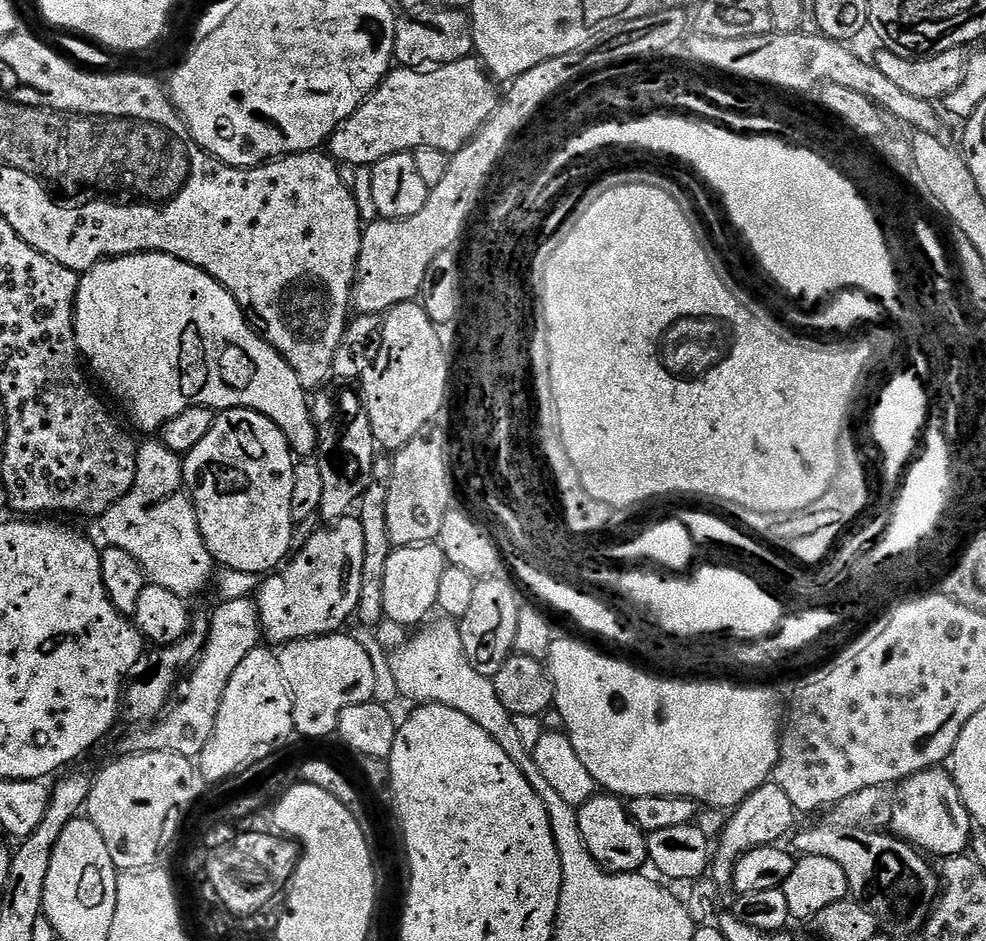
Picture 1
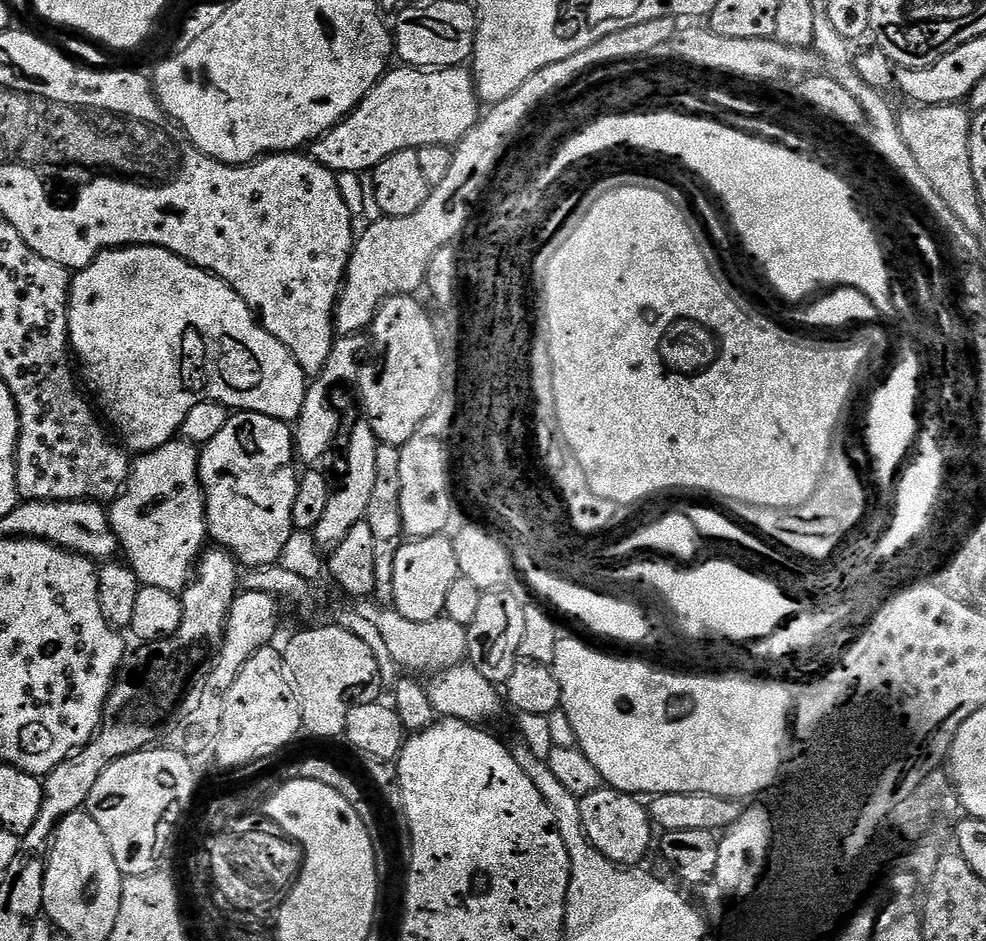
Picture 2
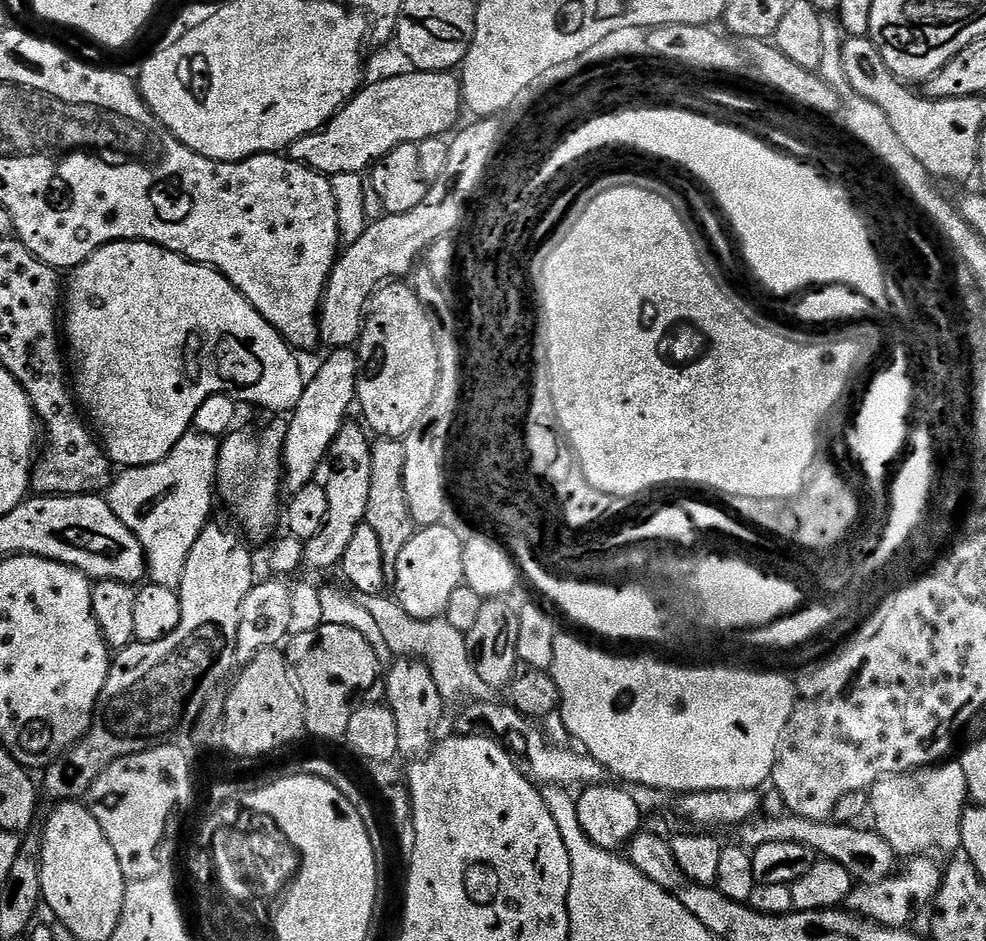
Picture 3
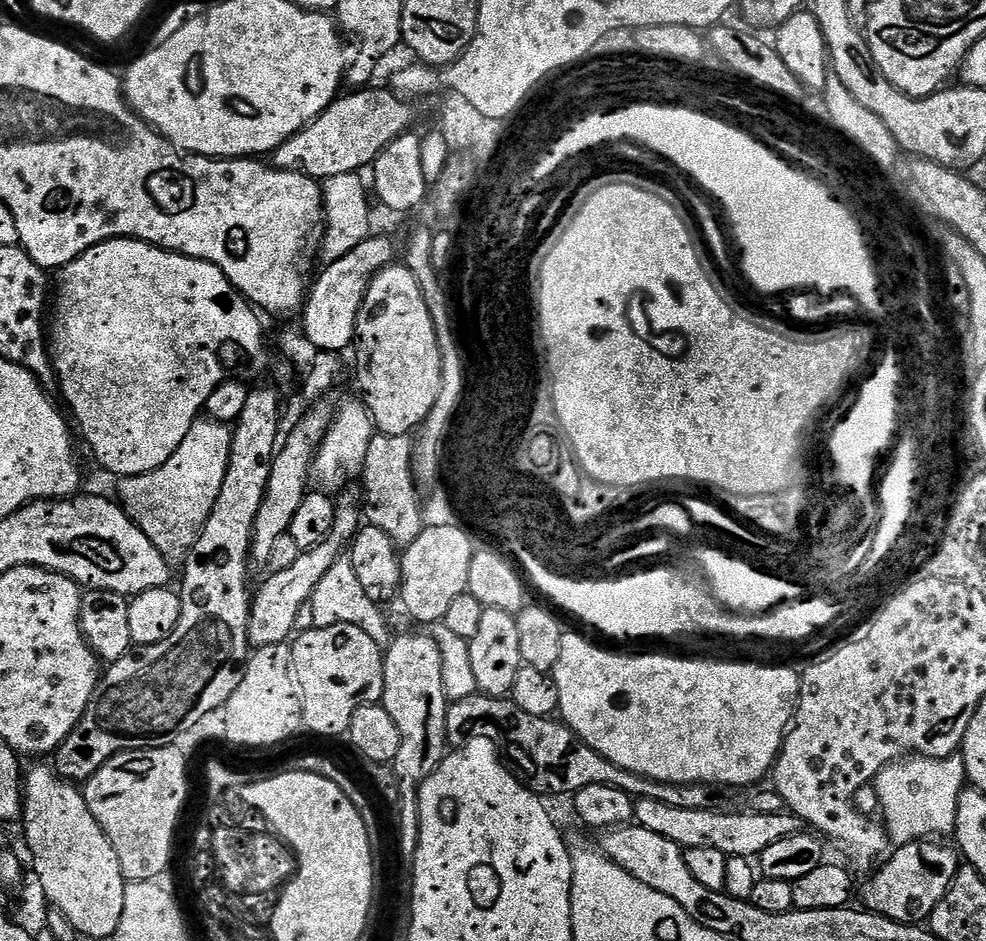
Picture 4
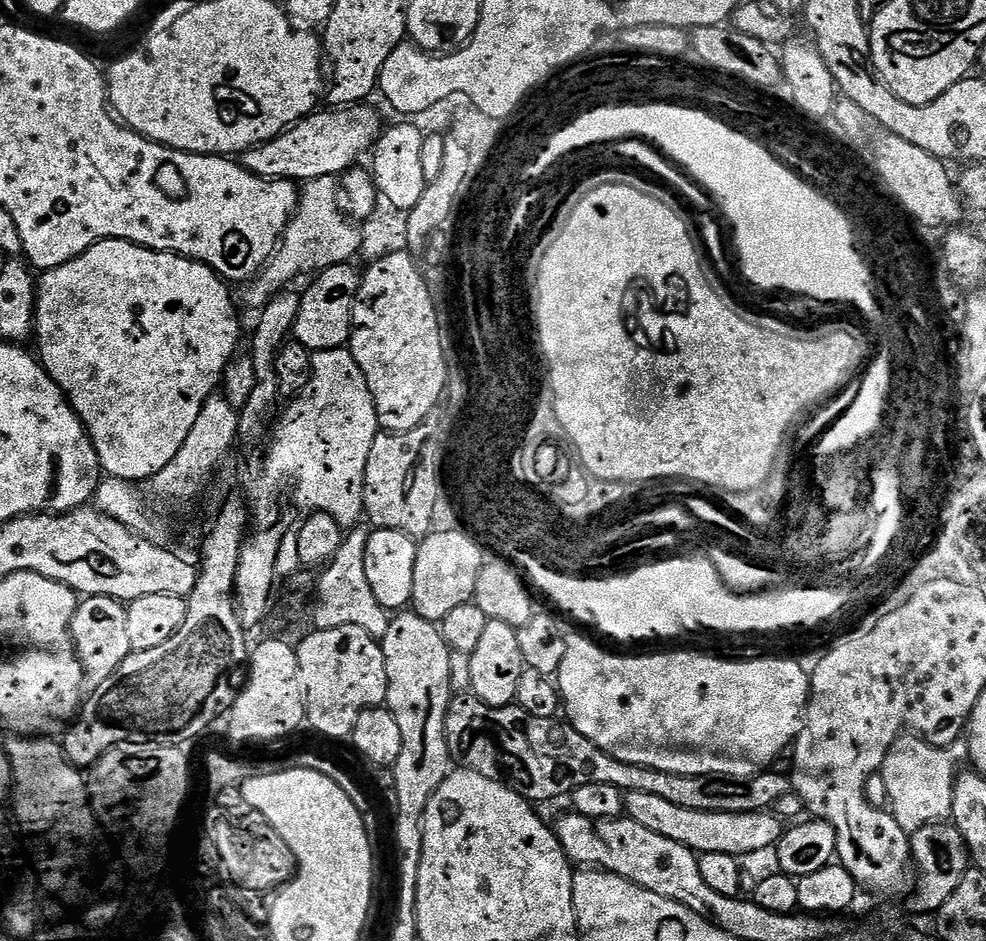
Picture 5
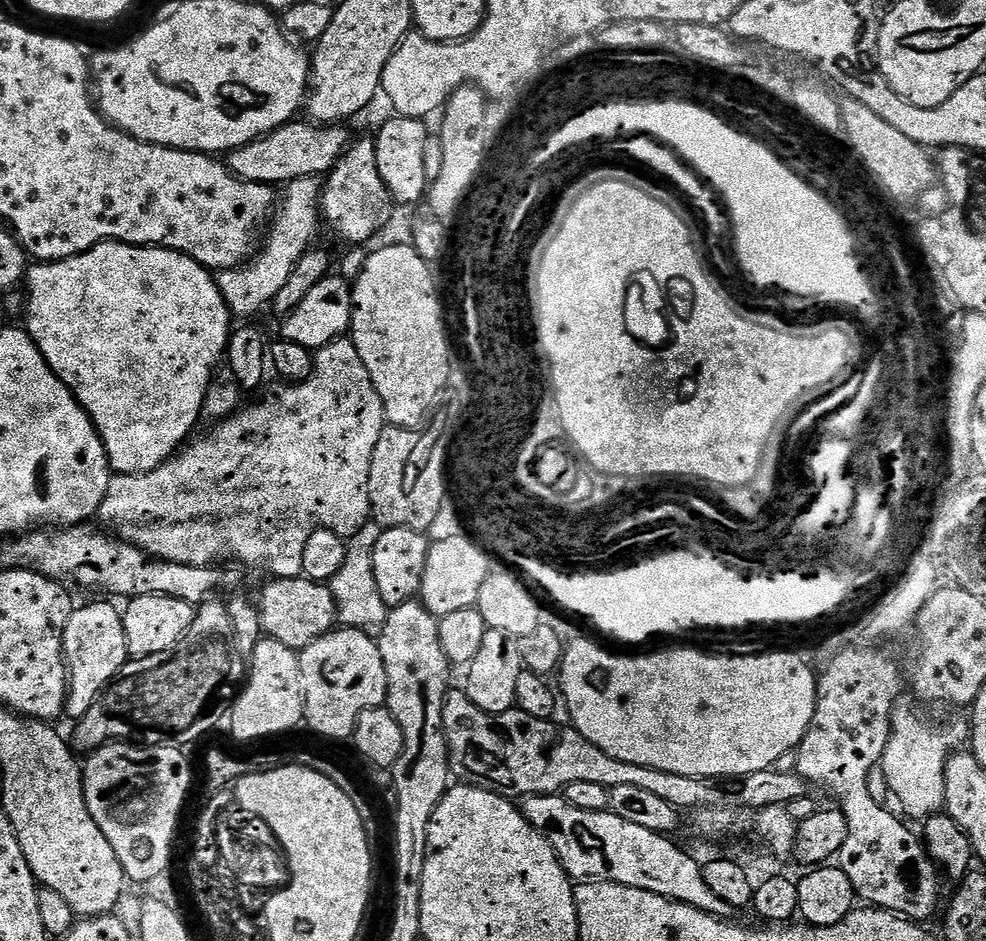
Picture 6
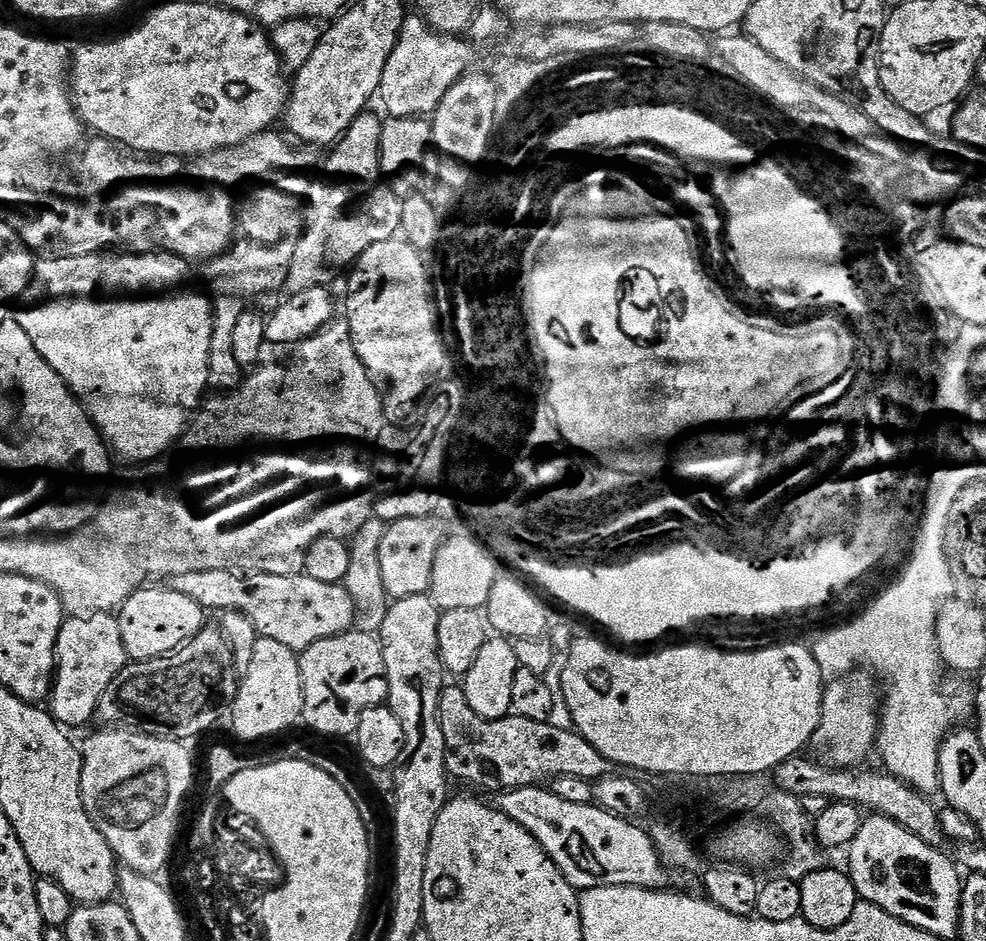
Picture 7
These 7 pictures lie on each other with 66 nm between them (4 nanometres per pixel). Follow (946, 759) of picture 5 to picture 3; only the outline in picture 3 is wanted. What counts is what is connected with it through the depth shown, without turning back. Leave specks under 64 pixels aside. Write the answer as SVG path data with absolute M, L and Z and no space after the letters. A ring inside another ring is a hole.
M941 762L899 776L885 776L872 785L870 795L874 830L895 855L897 852L911 858L941 852L948 858L961 851L962 814L970 797L964 767L959 762Z

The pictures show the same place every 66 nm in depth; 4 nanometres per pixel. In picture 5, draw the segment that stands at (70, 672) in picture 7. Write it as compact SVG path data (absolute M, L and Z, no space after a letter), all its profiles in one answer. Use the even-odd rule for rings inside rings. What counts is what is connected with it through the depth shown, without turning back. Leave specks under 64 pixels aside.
M86 596L77 603L72 619L72 641L84 671L84 682L89 689L102 686L122 662L132 653L126 614L125 601L105 596Z

